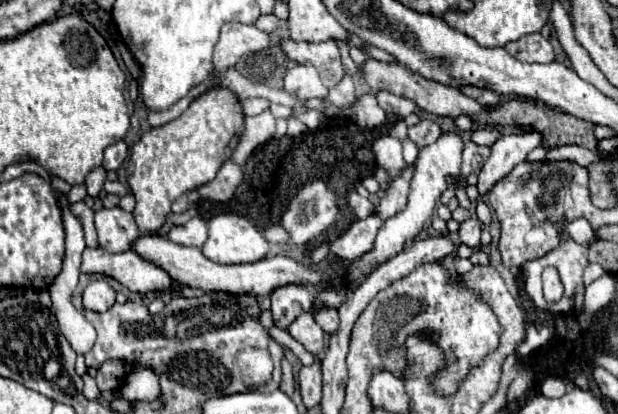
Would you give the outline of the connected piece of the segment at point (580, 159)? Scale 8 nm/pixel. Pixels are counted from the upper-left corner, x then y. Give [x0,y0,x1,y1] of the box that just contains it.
[544,145,598,165]

